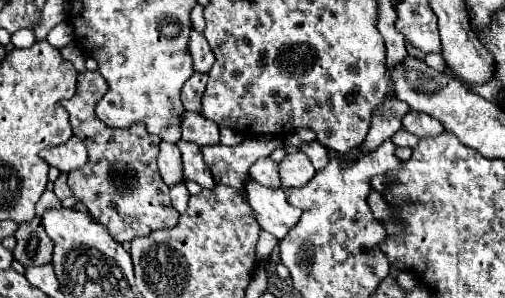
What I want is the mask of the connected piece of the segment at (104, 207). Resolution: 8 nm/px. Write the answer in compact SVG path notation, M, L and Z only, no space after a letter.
M80 71L78 91L72 99L60 105L70 113L70 125L78 139L88 149L88 161L84 167L68 173L68 185L86 207L88 213L102 223L118 243L128 243L134 237L150 235L158 229L170 229L178 223L178 211L174 211L166 183L162 183L156 159L158 159L158 135L150 135L146 127L134 125L128 129L110 129L94 115L94 103L106 91L106 81L100 71Z

